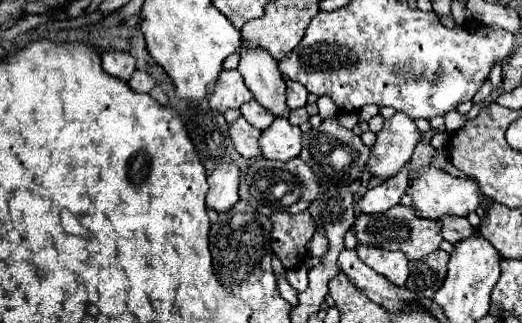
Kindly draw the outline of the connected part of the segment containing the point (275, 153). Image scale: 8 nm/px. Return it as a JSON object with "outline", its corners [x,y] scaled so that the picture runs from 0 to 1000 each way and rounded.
{"outline":[[[529,362],[525,381],[502,406],[498,455],[510,492],[529,492],[548,505],[579,467],[579,406],[567,387],[556,387],[548,362]]]}

